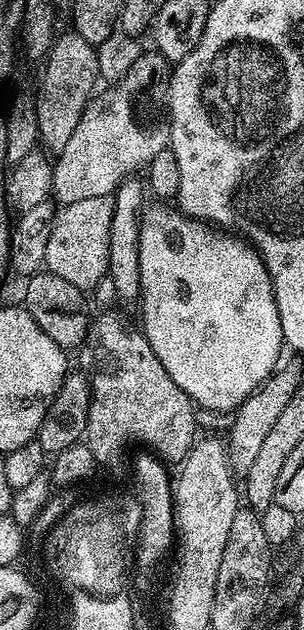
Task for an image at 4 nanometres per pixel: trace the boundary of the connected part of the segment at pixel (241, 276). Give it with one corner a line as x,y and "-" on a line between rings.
172,206
145,207
140,218
140,304
144,308
144,324
142,331
154,354
158,354
158,362
166,366
166,374
178,382
178,386
192,400
193,405
209,408
212,412
235,413
238,407
249,395
264,383
281,363
280,348
285,347
282,334
282,318
278,318
278,302
274,298
274,286
270,282
270,274
264,265
264,257
248,243
247,240
229,234
224,230
217,230
199,218
193,218
183,211
175,212

